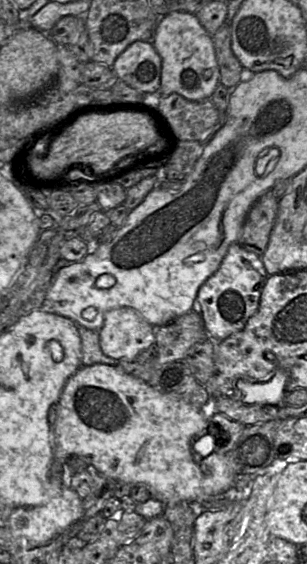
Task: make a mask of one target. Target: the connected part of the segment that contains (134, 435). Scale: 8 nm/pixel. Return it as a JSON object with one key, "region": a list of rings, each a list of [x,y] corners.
{"region":[[[81,364],[64,385],[58,403],[55,437],[63,455],[90,459],[97,471],[120,484],[146,486],[156,500],[167,506],[194,504],[207,498],[219,498],[237,483],[237,475],[231,463],[231,450],[224,452],[222,444],[217,442],[215,453],[208,456],[204,462],[200,461],[194,451],[197,436],[208,434],[208,409],[199,409],[183,398],[161,393],[119,367]]]}

